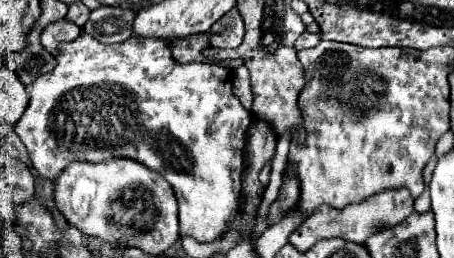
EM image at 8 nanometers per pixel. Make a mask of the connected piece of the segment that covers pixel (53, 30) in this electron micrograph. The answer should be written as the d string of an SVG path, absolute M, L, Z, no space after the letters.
M60 19L56 23L50 23L44 33L42 33L42 45L44 49L48 49L54 57L58 55L58 45L60 43L70 43L72 39L76 39L80 35L80 27L66 21L66 19Z

